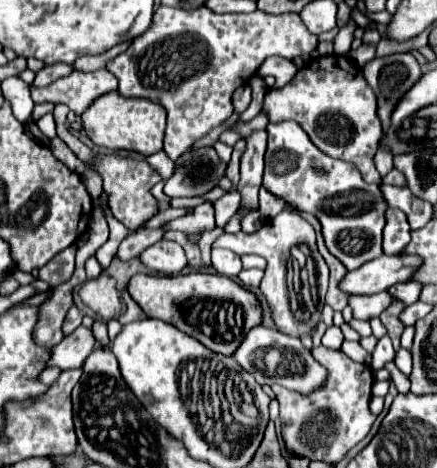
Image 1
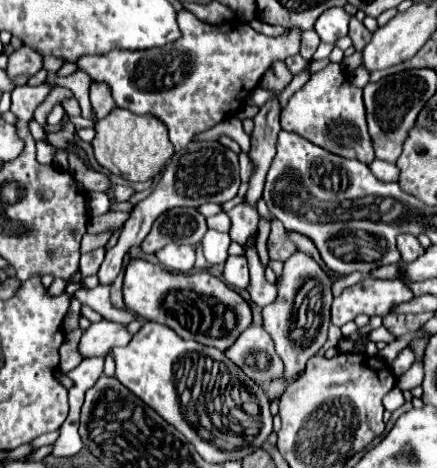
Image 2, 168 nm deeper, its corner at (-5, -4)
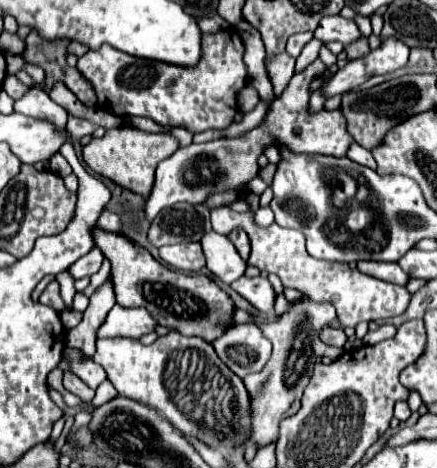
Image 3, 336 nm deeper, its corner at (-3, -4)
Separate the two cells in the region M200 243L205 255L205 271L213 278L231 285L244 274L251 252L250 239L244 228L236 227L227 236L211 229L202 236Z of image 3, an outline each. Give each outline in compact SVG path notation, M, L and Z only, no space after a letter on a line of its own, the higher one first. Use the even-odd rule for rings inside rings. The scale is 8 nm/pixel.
M236 227L232 229L232 232L229 233L227 237L234 243L234 247L236 247L238 254L240 254L240 258L242 258L243 261L248 261L251 252L251 243L245 229Z
M211 229L202 236L200 243L205 255L205 271L213 278L217 277L231 285L244 274L248 261L240 258L229 237Z

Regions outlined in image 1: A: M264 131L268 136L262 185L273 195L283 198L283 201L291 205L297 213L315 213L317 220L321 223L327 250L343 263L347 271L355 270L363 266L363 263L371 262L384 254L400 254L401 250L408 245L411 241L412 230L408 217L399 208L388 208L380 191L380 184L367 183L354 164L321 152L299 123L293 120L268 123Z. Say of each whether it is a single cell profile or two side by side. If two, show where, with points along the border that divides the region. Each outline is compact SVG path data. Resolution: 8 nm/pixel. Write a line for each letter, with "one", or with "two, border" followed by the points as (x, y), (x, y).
A: two, border (388, 208), (385, 211), (385, 222), (381, 231), (381, 249), (384, 253)

